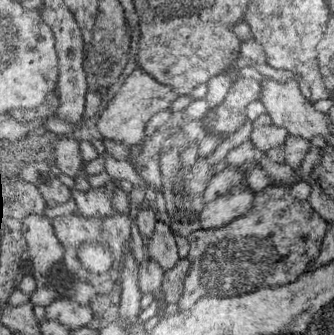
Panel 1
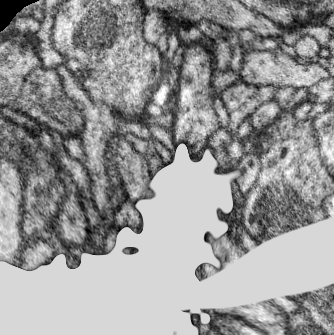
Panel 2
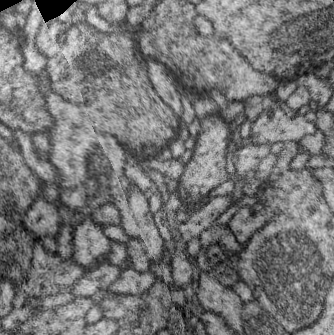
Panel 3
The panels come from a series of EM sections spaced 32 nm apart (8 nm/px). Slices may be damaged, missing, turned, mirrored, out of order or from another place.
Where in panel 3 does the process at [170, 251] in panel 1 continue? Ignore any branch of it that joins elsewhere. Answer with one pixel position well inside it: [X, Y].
[211, 295]

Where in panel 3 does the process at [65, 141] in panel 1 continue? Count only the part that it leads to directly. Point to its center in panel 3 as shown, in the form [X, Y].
[91, 245]

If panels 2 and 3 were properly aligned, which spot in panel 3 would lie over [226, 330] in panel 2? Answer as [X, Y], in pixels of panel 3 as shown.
[208, 324]

